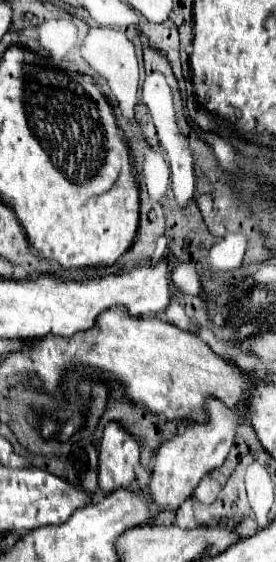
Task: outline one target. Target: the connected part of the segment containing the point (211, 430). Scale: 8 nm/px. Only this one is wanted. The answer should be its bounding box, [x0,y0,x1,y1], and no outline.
[149,399,239,511]

